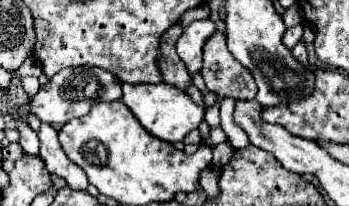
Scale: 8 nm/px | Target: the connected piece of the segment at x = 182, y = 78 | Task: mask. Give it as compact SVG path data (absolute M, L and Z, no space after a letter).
M172 25L166 35L162 37L162 59L160 59L160 67L164 73L164 81L186 91L186 85L192 83L192 77L186 69L186 65L182 65L182 59L178 59L178 53L174 49L174 43L180 39L182 35L182 25Z

